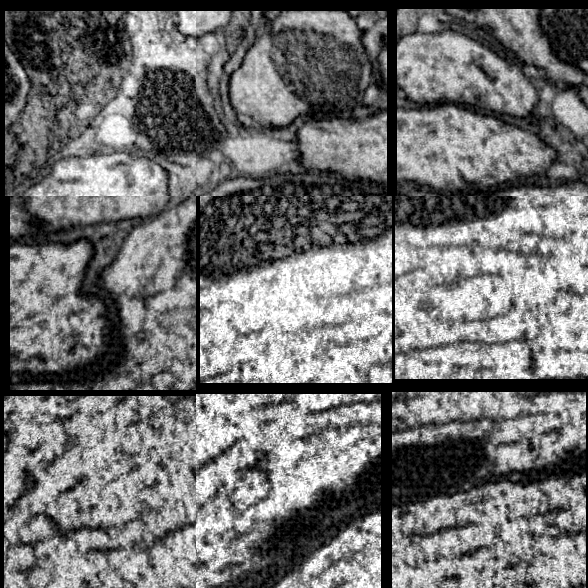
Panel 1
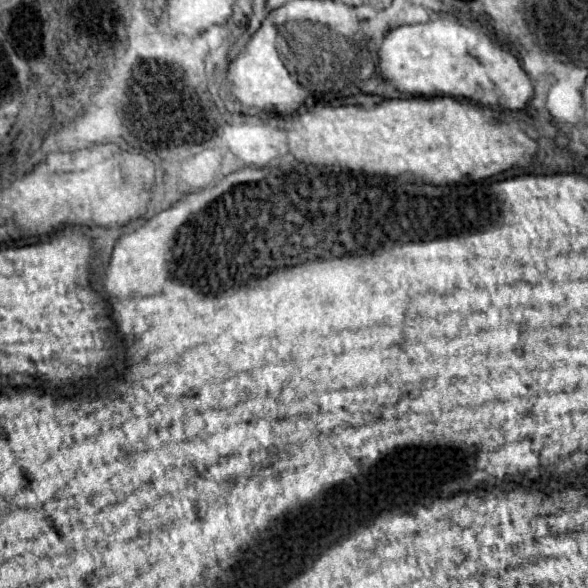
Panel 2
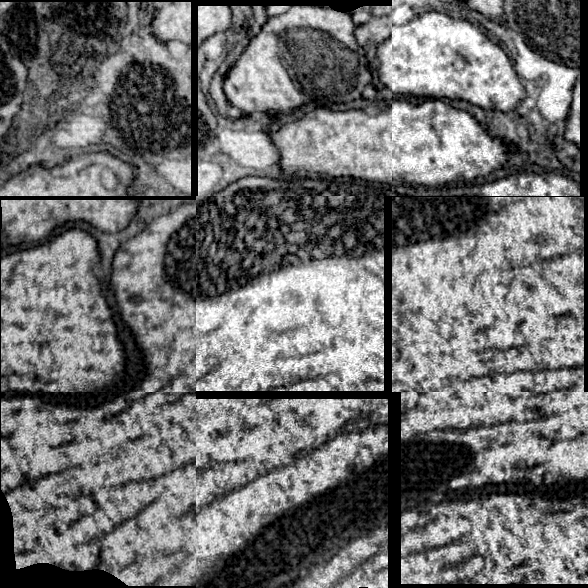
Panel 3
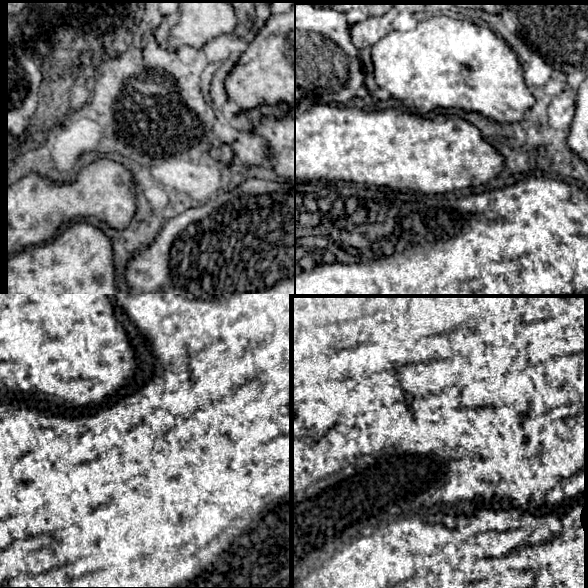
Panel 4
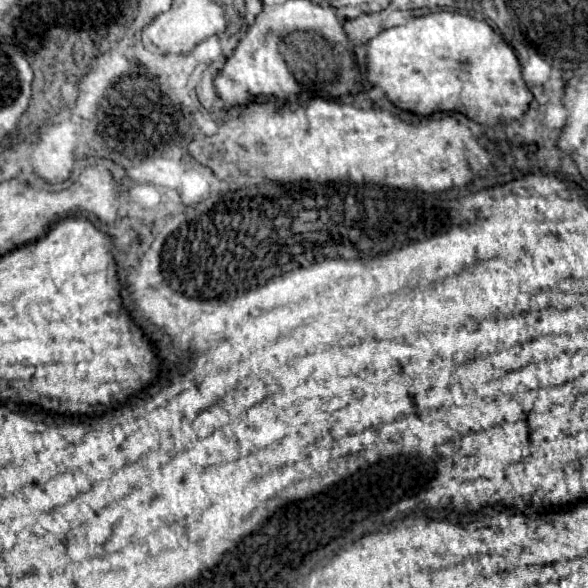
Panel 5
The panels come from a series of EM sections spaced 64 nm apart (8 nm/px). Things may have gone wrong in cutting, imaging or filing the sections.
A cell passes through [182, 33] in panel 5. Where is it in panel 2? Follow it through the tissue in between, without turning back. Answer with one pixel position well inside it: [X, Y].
[208, 1]

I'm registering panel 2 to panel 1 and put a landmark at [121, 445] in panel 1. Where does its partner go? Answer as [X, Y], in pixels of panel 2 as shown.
[118, 442]

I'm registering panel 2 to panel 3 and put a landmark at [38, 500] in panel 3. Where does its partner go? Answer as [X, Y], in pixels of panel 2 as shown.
[38, 502]

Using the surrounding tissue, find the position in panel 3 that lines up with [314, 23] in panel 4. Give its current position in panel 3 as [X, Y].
[315, 24]

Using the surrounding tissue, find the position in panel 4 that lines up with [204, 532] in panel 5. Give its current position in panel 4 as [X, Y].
[198, 531]

